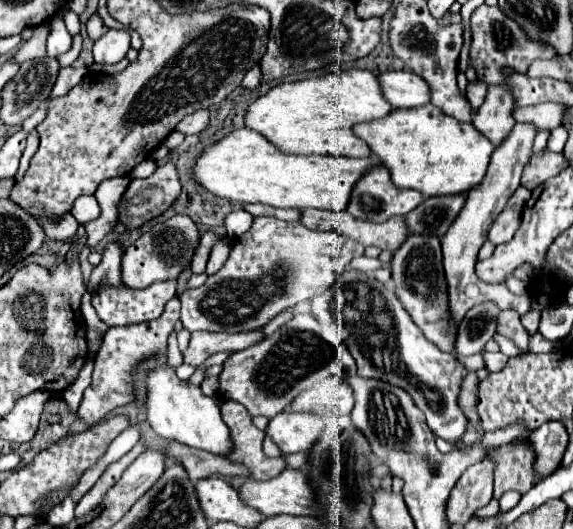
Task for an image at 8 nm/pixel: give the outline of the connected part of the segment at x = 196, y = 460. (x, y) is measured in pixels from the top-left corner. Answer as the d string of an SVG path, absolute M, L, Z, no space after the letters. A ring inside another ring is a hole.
M170 442L168 456L174 456L176 460L180 460L180 464L188 470L188 476L192 482L204 480L208 476L220 474L220 476L244 476L250 478L250 472L244 464L240 462L230 462L226 458L218 458L212 454L206 454L202 450L194 450L194 448L186 448L186 446L178 446L176 442Z

